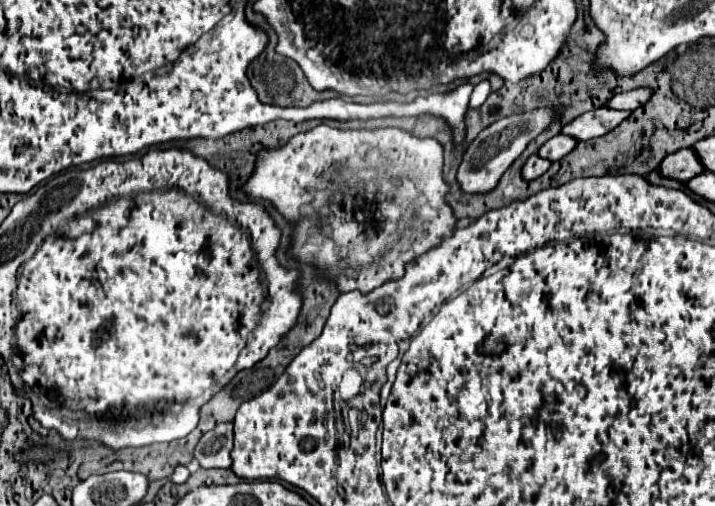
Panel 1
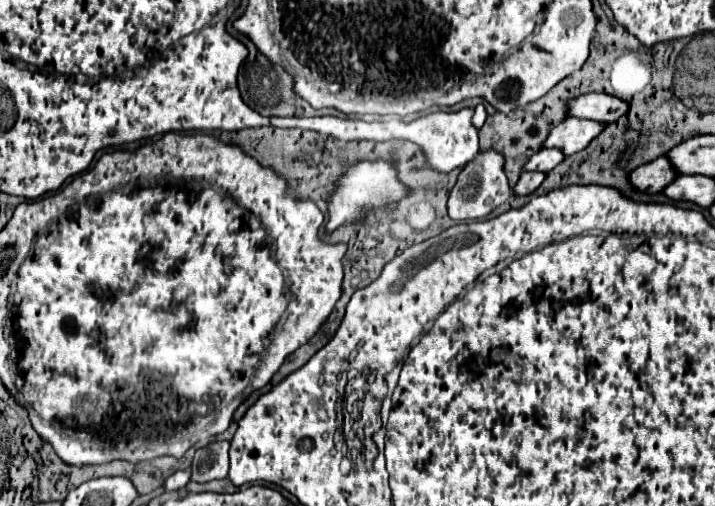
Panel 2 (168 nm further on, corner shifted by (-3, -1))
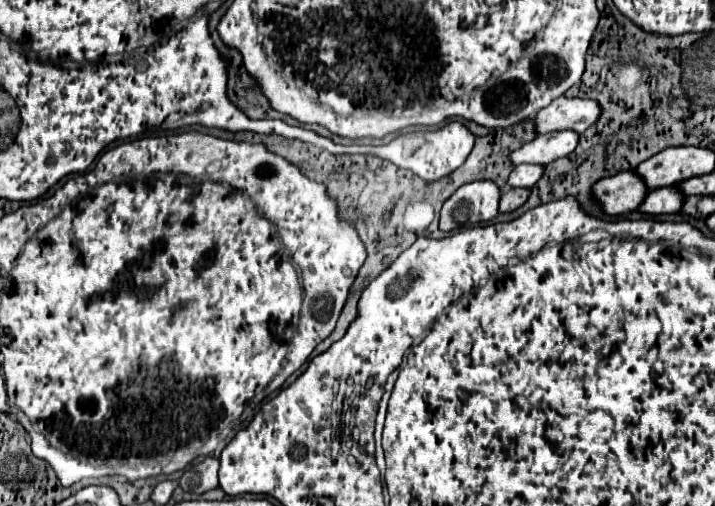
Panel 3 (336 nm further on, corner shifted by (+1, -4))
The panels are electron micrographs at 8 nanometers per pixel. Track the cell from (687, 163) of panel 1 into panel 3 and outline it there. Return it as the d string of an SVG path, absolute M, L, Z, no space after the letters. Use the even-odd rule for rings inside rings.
M624 171L600 179L592 191L608 215L624 215L636 211L644 203L642 199L648 195L648 187L644 181L640 181L636 171Z

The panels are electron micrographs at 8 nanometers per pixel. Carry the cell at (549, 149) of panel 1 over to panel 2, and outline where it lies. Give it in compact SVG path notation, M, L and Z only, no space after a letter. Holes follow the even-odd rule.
M552 148L552 150L540 150L540 152L536 152L534 156L532 156L532 160L528 160L526 164L524 164L524 168L522 170L526 170L526 172L530 172L530 170L540 170L540 172L550 172L554 166L558 166L560 162L564 160L564 154L562 152L556 152L556 148Z

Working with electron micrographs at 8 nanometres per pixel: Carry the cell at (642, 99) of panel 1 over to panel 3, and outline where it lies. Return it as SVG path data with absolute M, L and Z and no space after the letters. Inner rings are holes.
M558 97L548 107L540 109L536 115L536 131L538 135L558 131L558 129L572 129L576 133L584 133L592 123L600 119L600 105L594 99L580 99L580 97Z

